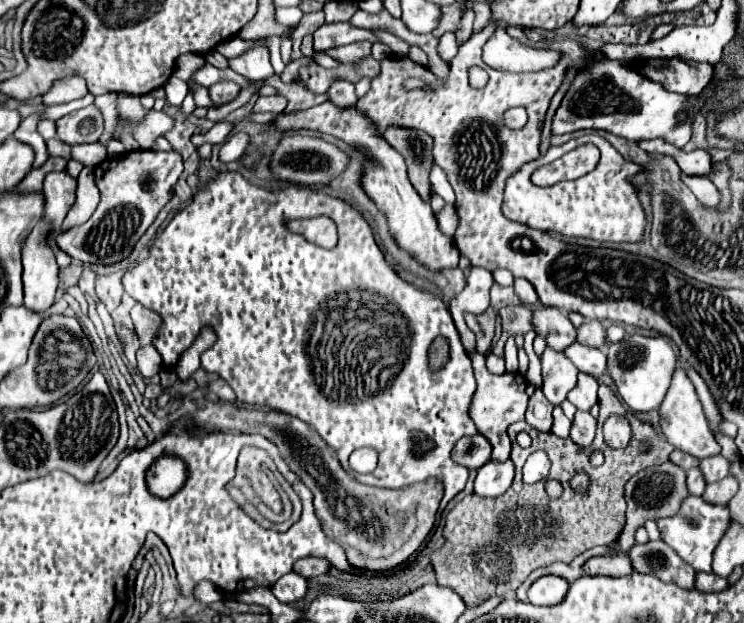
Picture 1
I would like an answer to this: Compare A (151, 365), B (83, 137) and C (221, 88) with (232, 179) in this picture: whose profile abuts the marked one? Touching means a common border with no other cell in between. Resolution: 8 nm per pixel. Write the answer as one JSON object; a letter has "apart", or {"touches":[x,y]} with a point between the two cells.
{"A":{"touches":[158,354]},"B":"apart","C":"apart"}

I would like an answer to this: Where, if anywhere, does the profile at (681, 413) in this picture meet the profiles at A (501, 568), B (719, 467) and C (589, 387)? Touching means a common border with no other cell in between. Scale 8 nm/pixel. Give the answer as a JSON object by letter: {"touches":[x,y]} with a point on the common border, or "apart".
{"A":{"touches":[665,438]},"B":{"touches":[710,455]},"C":"apart"}

